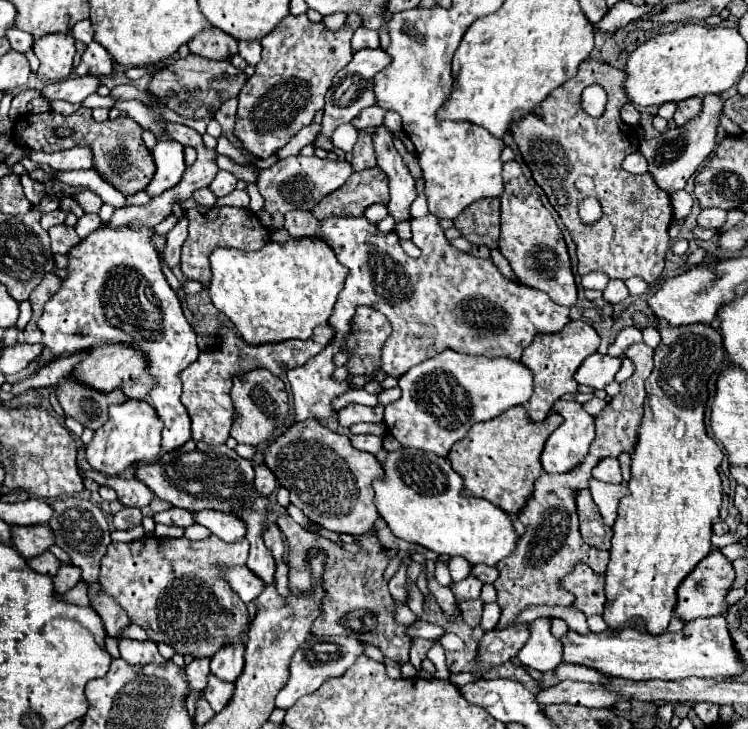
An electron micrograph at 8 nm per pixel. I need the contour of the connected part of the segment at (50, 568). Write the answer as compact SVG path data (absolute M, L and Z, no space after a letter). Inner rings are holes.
M46 551L46 553L42 553L42 555L34 557L34 559L28 559L28 565L32 569L42 571L42 573L48 573L48 575L56 575L56 569L60 567L58 563L60 563L60 559L56 559L50 551Z

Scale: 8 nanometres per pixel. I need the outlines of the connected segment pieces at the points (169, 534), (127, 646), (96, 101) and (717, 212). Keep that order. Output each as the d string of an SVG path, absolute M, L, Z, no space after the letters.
M156 525L154 535L160 538L179 538L183 529L176 526Z
M120 639L120 657L132 665L146 665L146 663L162 663L166 661L154 641L134 641L134 639Z
M92 93L92 95L88 95L84 101L82 101L82 107L90 107L90 109L94 109L94 107L112 107L114 105L114 99L110 99L110 97L100 97L100 95L96 95L96 93Z
M704 209L698 215L698 225L704 229L720 231L724 223L726 223L726 211L722 211L722 209Z

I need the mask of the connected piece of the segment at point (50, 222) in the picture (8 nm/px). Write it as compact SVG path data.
M56 209L56 211L46 213L46 215L42 217L42 227L44 227L44 229L50 229L50 227L54 227L54 225L62 225L64 219L66 219L66 213L62 213L60 209Z

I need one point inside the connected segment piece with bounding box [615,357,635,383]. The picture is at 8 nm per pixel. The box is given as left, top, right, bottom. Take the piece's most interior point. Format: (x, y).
(627, 369)

